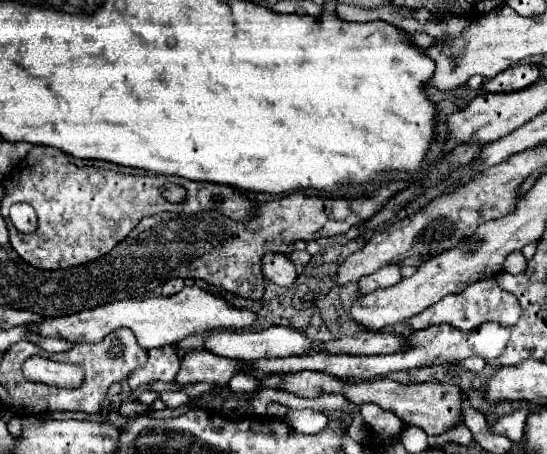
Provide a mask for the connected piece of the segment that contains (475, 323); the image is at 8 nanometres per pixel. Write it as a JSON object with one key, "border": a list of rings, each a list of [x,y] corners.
{"border":[[[488,277],[488,279],[480,279],[480,281],[472,283],[472,285],[468,285],[462,293],[450,293],[442,301],[434,303],[432,307],[424,309],[422,313],[410,317],[406,321],[406,327],[412,329],[412,331],[420,331],[420,329],[426,329],[430,325],[448,323],[448,325],[452,325],[452,327],[456,327],[460,331],[472,331],[472,329],[476,329],[476,327],[480,327],[482,323],[488,323],[488,321],[496,321],[496,323],[500,323],[504,327],[510,327],[518,319],[520,319],[518,299],[512,293],[500,289],[496,277]]]}

